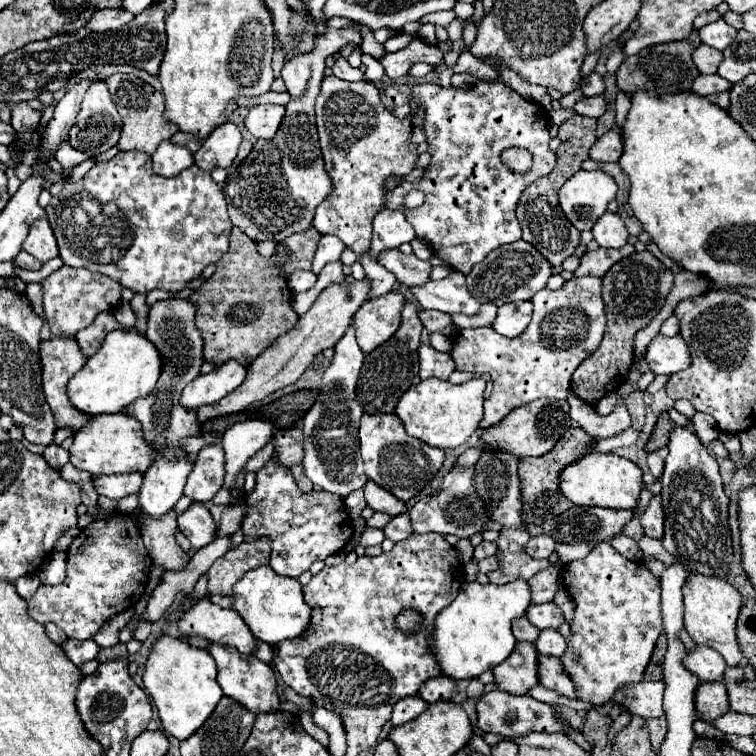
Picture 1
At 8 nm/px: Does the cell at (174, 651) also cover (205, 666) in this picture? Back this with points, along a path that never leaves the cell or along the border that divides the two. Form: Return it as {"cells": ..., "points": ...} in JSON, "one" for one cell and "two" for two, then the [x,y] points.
{"cells":"one","points":[[199,672]]}

